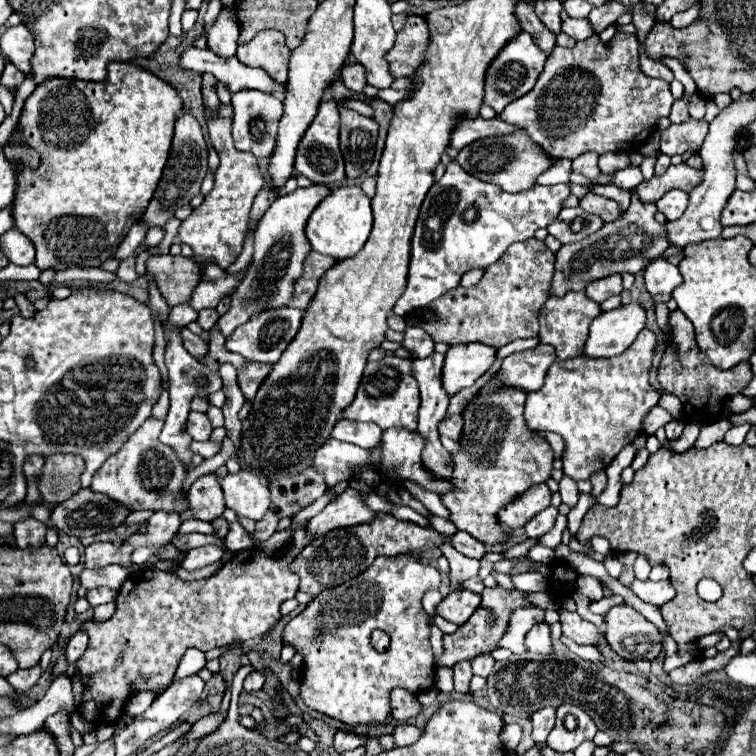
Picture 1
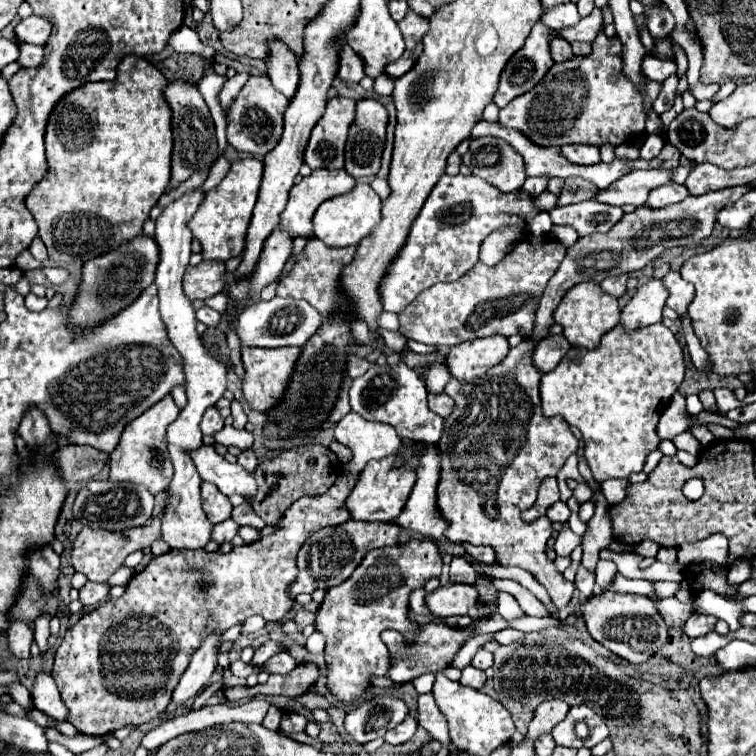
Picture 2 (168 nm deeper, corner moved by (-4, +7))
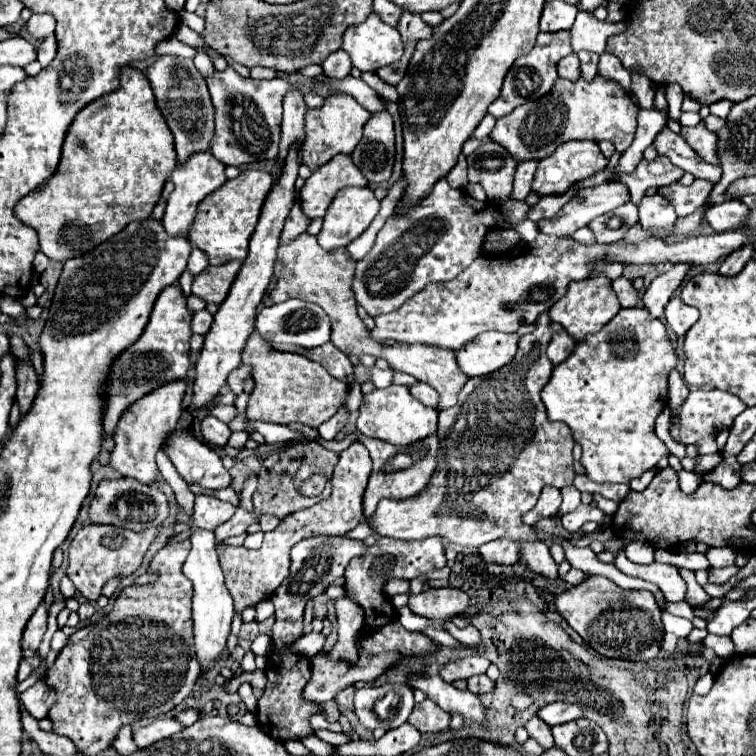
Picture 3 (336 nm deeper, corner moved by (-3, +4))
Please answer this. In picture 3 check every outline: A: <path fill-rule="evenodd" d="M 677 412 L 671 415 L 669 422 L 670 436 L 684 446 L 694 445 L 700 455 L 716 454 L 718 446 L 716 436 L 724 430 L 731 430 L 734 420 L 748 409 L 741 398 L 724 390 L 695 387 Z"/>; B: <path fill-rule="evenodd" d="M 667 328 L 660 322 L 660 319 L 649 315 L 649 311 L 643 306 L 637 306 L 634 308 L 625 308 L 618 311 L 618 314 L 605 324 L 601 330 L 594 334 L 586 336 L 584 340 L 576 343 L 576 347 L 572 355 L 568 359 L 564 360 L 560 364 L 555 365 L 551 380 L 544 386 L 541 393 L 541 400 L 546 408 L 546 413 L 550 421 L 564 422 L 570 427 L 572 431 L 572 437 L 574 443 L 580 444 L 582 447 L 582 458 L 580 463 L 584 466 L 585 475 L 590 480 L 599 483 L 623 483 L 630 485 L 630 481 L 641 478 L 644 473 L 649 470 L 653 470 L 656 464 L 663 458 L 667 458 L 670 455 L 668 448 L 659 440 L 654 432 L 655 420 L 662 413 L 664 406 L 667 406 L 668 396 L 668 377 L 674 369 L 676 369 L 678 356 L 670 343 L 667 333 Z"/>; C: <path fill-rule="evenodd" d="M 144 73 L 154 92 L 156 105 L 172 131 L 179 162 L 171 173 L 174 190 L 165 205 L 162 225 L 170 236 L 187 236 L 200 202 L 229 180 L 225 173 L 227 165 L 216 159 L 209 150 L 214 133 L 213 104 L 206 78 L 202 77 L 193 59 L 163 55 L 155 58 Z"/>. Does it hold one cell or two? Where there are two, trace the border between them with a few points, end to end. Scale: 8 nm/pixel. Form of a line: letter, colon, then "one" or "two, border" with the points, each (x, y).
A: one
B: one
C: two, border (208, 150), (195, 151), (179, 163)

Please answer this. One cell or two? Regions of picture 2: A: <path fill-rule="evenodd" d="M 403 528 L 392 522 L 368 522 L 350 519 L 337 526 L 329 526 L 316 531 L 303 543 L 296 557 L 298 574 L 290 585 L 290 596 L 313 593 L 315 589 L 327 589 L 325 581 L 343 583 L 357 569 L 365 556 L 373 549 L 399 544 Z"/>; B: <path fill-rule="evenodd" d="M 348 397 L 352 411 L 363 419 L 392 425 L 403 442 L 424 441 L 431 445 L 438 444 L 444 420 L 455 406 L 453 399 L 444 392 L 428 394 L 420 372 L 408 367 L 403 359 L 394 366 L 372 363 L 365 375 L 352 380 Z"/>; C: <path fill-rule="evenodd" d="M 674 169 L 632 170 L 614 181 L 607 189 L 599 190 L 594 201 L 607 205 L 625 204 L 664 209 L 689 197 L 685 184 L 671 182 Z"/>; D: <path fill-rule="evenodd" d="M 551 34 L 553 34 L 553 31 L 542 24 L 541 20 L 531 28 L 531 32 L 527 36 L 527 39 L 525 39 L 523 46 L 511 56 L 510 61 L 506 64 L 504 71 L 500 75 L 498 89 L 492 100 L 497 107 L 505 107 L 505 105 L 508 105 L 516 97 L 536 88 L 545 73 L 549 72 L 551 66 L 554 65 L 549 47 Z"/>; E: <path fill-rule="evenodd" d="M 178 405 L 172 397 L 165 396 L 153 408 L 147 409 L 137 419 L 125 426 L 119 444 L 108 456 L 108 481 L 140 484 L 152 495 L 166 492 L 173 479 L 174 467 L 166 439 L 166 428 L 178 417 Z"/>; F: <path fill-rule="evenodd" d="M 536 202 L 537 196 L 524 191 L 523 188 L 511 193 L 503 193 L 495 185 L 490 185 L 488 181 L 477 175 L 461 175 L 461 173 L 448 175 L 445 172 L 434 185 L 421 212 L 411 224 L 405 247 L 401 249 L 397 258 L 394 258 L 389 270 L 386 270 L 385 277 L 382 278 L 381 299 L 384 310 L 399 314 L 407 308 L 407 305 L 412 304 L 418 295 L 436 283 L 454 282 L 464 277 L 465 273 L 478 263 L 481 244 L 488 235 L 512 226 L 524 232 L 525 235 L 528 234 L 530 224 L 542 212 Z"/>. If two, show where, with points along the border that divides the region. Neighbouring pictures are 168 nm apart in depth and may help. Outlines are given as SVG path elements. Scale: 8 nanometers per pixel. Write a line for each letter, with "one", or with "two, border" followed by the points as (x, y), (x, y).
A: one
B: two, border (428, 394), (427, 406), (444, 419)
C: two, border (672, 182), (666, 182), (655, 187), (648, 195), (646, 203)
D: one
E: one
F: one

